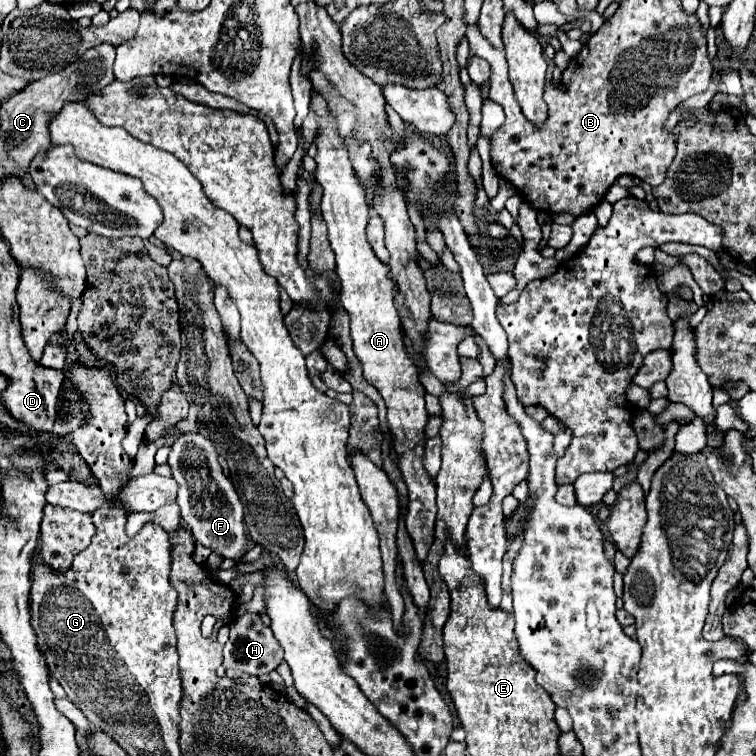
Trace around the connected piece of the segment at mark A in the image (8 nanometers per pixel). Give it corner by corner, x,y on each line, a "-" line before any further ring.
314,92
310,110
318,116
316,128
316,182
322,186
322,216
328,224
328,240
336,254
336,274
340,278
342,306
350,314
350,332
354,340
354,352
364,368
364,380
372,384
386,402
388,424
394,438
394,450
398,452
398,464
402,478
408,486
408,514
404,518
406,530
414,542
416,558
422,562
434,538
436,520
436,486
424,470
424,426
428,412
424,404
424,388
418,382
414,362
404,352
402,322
394,308
394,282
388,278
388,266
382,264
366,240
366,226
370,220
370,208
366,192
348,158
348,148
338,132
338,124
330,116
328,102

